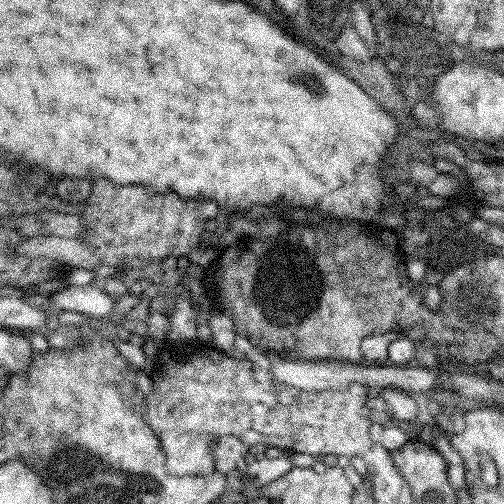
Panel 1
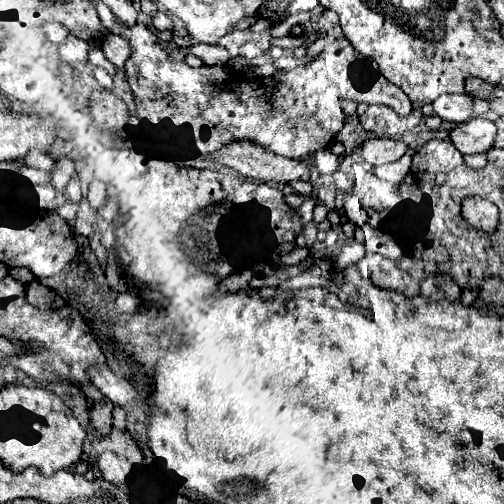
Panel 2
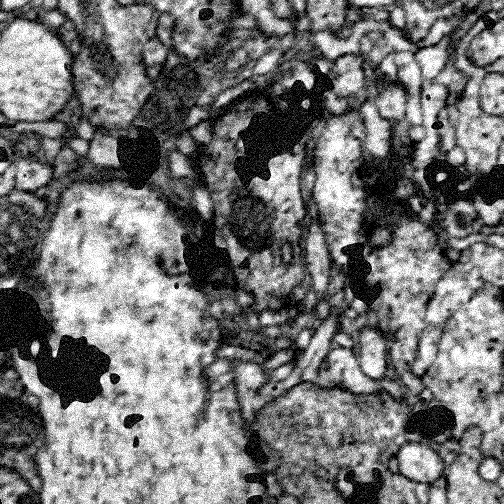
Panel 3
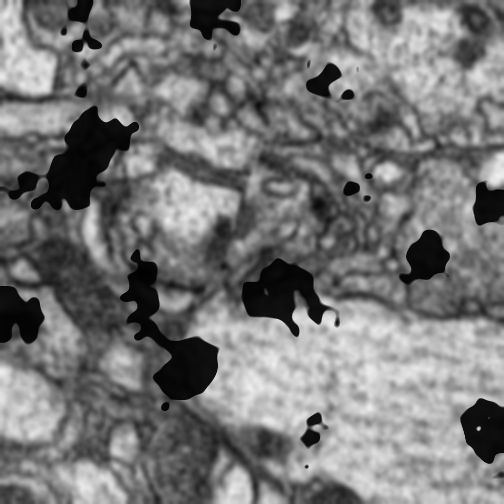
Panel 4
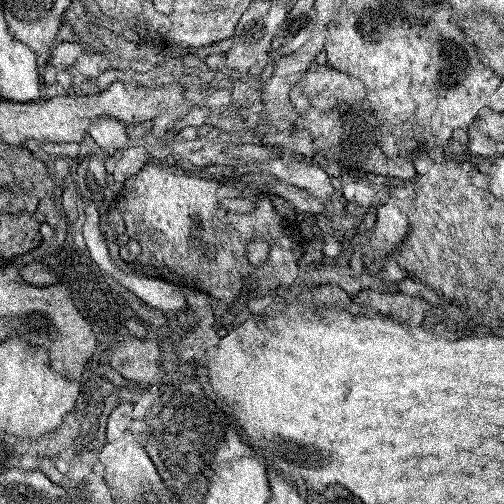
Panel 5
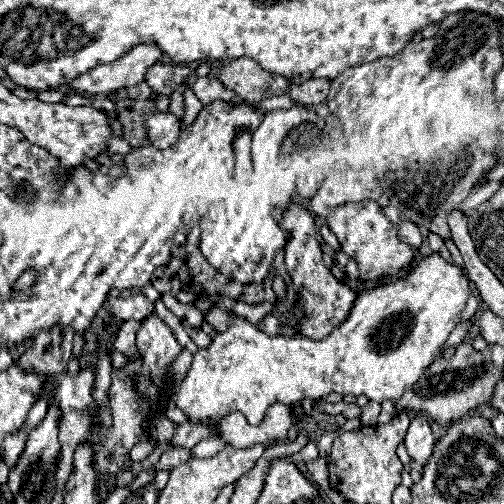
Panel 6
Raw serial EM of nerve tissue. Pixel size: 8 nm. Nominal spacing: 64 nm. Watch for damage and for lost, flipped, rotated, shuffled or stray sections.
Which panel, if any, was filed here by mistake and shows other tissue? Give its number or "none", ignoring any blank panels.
6

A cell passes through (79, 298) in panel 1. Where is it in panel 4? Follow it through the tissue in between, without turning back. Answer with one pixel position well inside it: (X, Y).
(387, 172)

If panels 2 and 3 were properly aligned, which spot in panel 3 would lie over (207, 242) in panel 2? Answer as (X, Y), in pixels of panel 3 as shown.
(241, 220)

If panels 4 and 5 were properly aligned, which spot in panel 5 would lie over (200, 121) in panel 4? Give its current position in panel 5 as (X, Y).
(177, 131)

